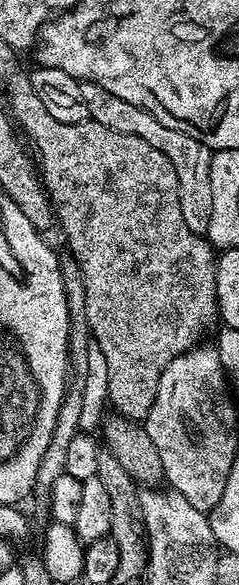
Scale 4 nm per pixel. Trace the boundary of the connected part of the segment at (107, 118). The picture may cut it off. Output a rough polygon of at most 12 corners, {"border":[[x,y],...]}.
{"border":[[83,82],[91,120],[174,163],[182,219],[210,227],[210,159],[191,132]]}

